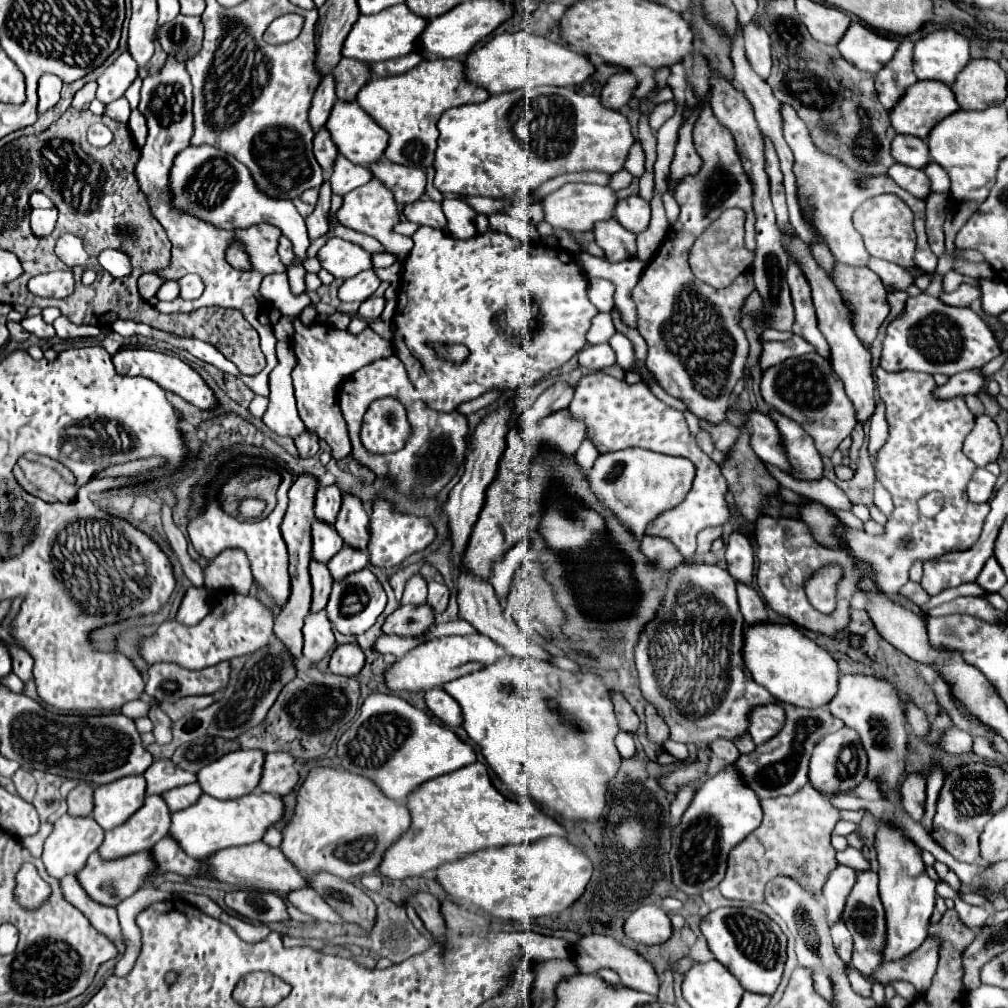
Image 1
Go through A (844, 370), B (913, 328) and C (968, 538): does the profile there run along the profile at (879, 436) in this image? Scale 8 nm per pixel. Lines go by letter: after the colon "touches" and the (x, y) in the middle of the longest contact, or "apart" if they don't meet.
A: touches (873, 412)
B: apart
C: touches (887, 428)

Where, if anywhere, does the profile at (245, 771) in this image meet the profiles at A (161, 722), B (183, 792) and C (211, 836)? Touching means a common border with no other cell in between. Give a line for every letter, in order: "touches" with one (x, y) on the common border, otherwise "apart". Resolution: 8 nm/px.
A: apart
B: touches (200, 786)
C: touches (227, 799)

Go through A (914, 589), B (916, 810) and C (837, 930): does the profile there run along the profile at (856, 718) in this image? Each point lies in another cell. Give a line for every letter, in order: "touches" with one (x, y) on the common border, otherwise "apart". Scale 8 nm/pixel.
A: apart
B: touches (900, 787)
C: apart

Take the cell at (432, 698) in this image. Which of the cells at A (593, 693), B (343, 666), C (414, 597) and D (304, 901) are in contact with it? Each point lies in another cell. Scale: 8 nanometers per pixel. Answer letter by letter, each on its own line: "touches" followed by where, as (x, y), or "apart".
A: touches (456, 702)
B: apart
C: apart
D: apart

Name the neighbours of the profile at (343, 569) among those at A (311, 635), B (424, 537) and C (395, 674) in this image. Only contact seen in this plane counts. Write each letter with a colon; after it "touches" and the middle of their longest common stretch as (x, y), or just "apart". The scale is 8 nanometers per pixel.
A: apart
B: touches (367, 555)
C: apart

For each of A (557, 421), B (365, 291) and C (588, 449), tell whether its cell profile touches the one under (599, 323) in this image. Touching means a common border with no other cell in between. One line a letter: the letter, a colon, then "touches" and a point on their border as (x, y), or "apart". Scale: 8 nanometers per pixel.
A: apart
B: apart
C: apart

